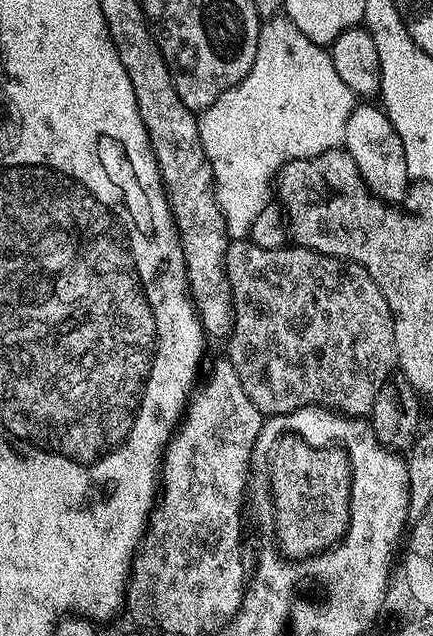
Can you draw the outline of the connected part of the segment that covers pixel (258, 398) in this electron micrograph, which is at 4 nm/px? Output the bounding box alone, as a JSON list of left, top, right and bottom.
[225,239,397,418]

